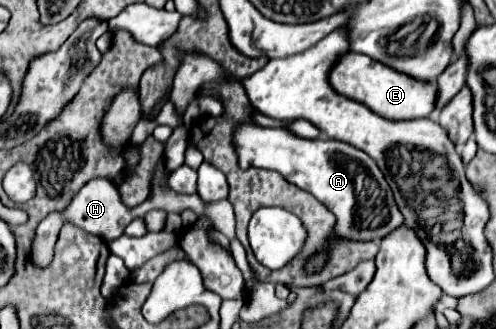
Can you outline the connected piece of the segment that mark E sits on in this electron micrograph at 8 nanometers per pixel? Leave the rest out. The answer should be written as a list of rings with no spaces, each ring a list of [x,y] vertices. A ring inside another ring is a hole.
[[[354,51],[346,53],[336,63],[336,67],[330,73],[330,83],[338,93],[364,103],[374,113],[390,121],[410,121],[410,119],[430,117],[434,111],[434,103],[438,99],[436,83],[422,83],[422,79],[412,79],[410,75],[402,75],[400,71],[394,71],[384,63],[378,63],[368,55]]]

